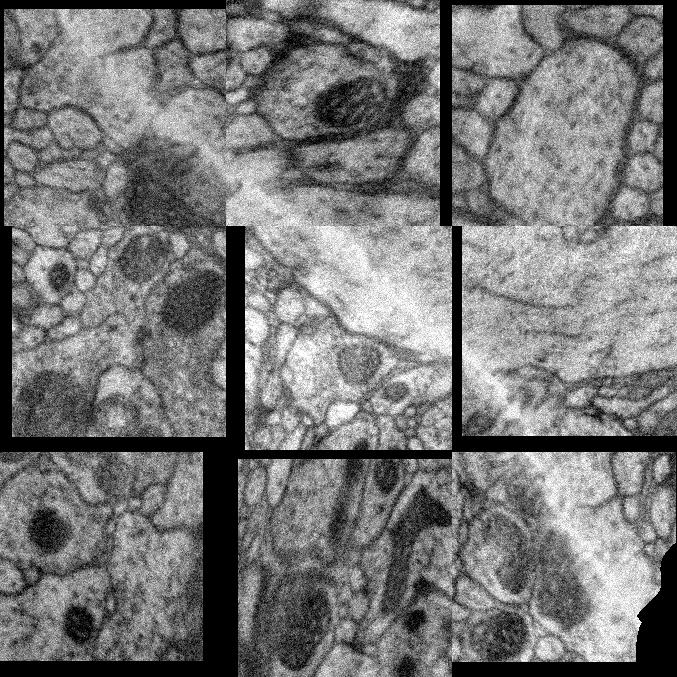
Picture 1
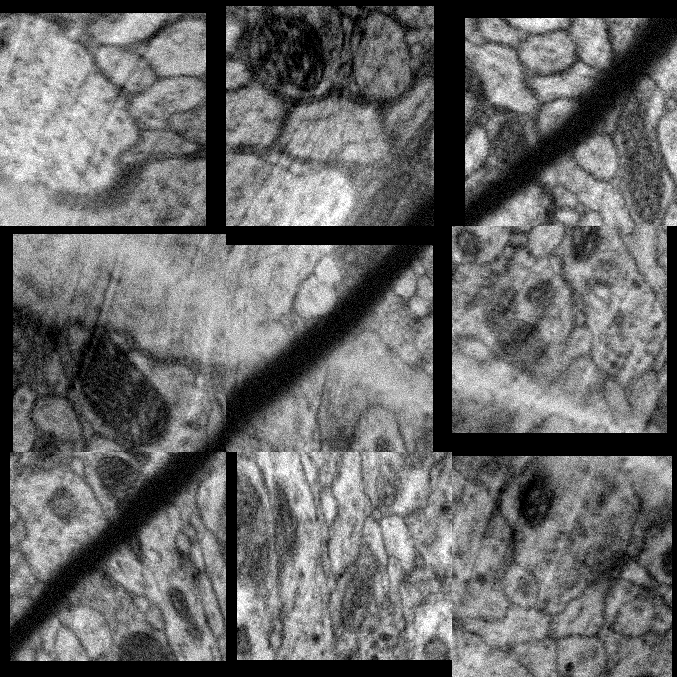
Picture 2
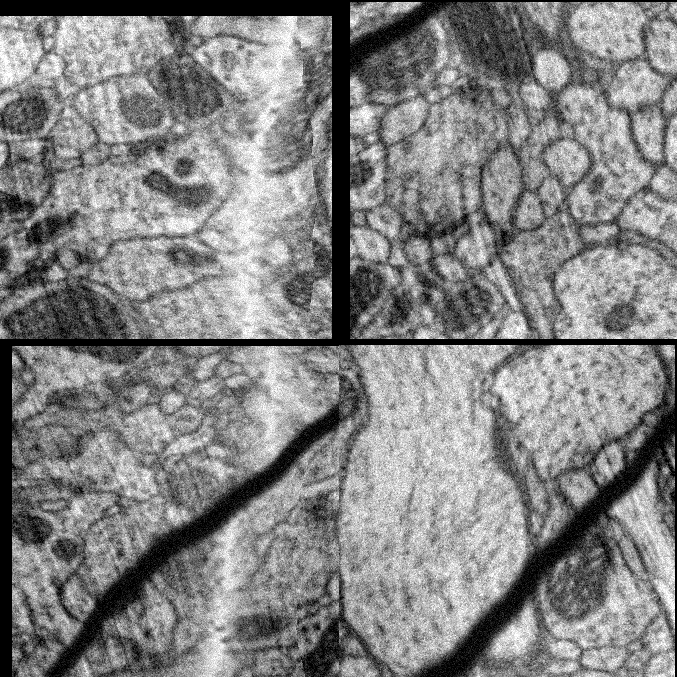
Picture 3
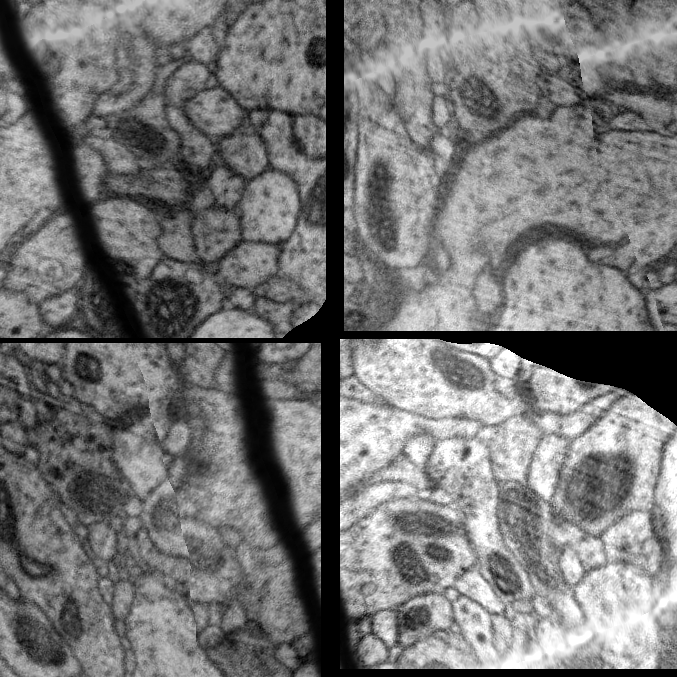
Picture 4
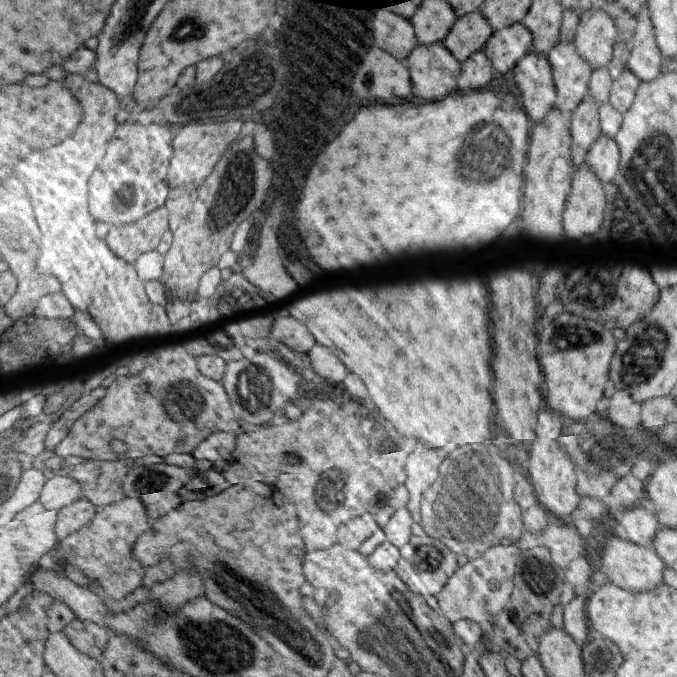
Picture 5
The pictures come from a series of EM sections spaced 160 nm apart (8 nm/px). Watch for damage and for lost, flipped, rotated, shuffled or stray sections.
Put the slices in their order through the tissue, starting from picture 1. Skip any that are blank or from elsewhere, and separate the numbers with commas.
1, 3, 2, 4, 5

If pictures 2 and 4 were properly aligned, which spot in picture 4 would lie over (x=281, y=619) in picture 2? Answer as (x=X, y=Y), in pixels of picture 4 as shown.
(x=5, y=544)

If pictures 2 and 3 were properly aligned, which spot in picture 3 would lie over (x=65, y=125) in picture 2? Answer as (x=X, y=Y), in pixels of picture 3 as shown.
(x=550, y=429)

